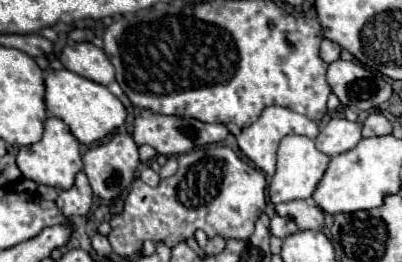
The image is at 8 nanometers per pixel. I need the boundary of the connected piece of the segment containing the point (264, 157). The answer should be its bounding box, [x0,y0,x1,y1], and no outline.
[238,107,318,175]

